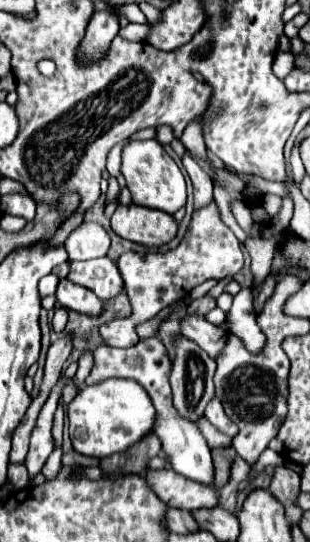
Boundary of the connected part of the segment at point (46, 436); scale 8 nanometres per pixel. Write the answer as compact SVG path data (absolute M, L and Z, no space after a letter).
M57 382L57 386L51 390L51 396L47 398L35 430L31 432L31 446L29 446L29 454L27 454L27 470L29 470L29 478L33 478L37 472L41 472L45 460L51 456L51 452L55 450L55 438L53 438L53 418L55 418L55 410L57 410L57 400L61 398L61 388L63 384Z

